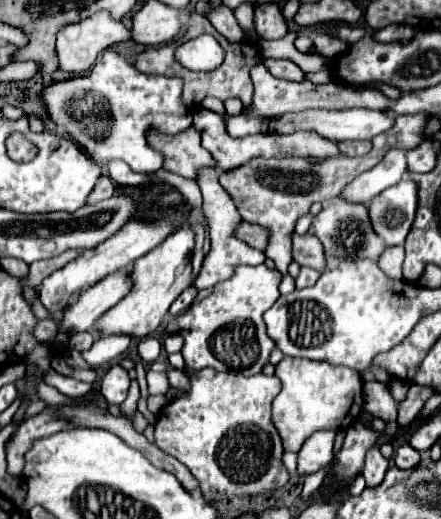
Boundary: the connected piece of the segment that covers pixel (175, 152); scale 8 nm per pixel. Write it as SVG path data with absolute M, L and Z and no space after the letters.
M194 127L178 135L158 135L158 131L150 131L150 147L162 151L166 163L164 171L182 175L186 179L196 179L200 167L216 167L210 153L200 145L200 135Z

